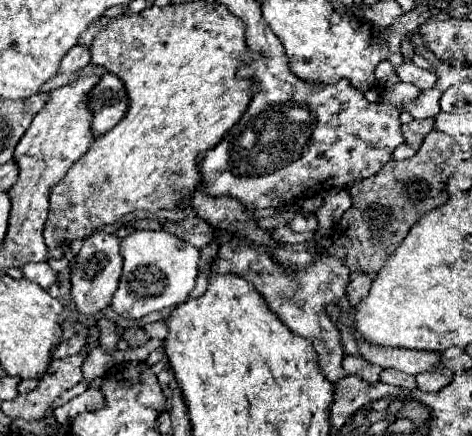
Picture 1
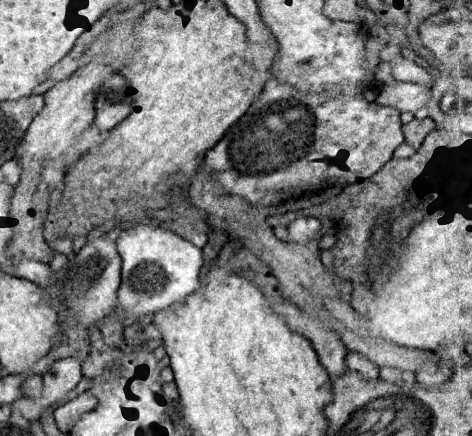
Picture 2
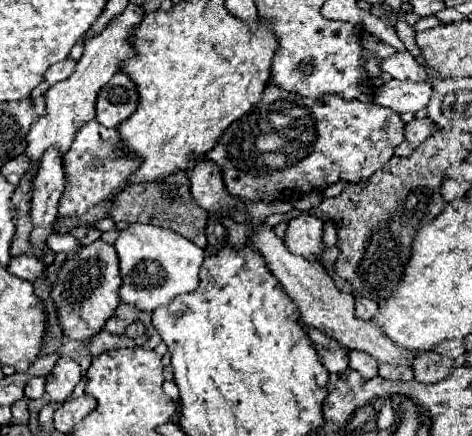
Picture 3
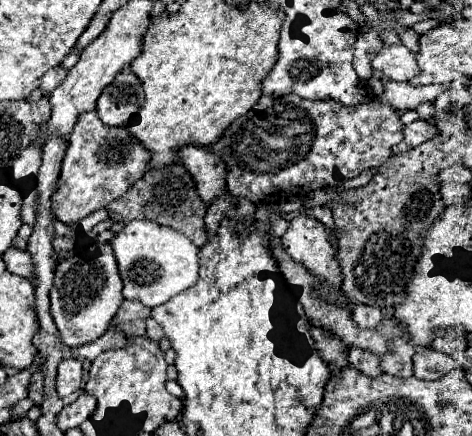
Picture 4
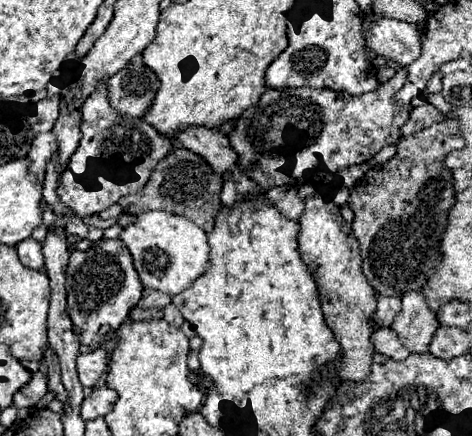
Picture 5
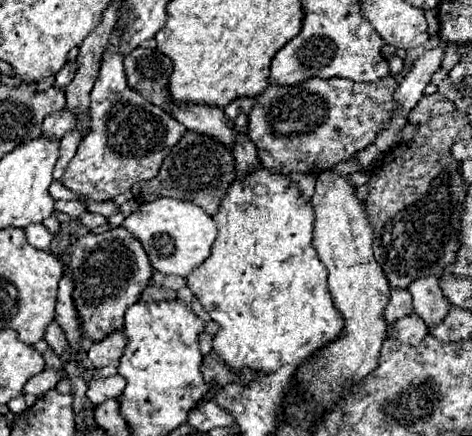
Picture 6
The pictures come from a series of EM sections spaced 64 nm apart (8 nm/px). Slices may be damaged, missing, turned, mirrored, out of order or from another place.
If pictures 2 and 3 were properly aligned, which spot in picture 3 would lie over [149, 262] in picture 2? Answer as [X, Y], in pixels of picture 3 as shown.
[149, 262]

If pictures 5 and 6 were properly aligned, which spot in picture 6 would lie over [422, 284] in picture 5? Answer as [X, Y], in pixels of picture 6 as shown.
[431, 271]

